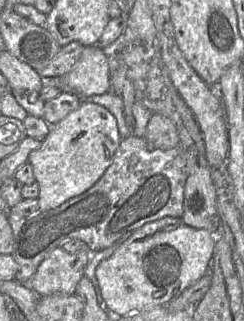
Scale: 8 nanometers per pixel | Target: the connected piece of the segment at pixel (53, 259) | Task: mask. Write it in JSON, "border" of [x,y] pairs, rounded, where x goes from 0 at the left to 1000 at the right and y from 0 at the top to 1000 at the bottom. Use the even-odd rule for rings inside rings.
{"border":[[[250,766],[234,769],[164,819],[143,854],[90,885],[156,925],[303,916],[373,791],[365,776],[279,788]]]}

